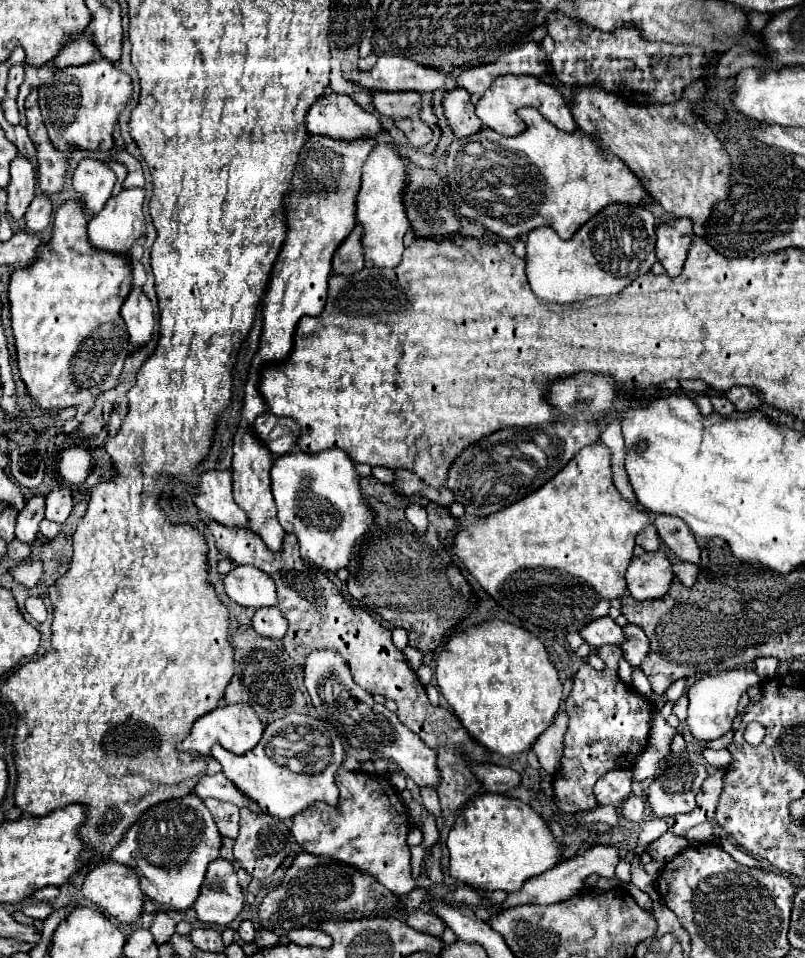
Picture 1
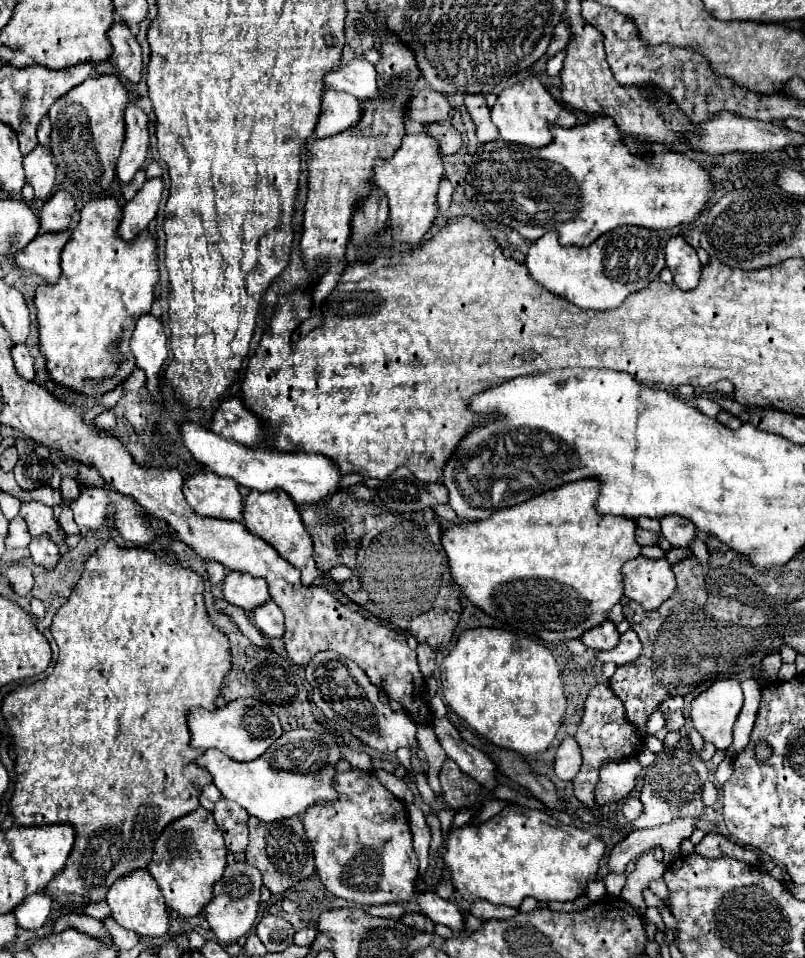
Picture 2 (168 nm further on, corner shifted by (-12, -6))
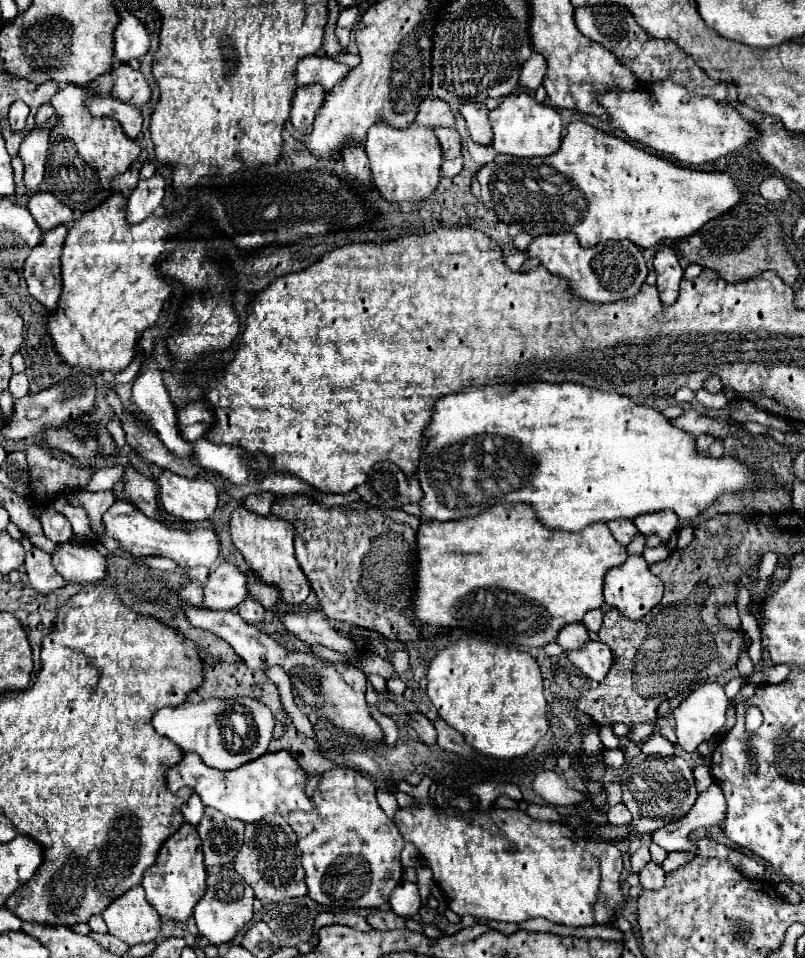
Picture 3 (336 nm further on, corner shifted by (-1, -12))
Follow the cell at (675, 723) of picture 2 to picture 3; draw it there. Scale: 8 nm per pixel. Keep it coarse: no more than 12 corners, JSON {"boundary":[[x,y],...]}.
{"boundary":[[637,725],[629,735],[633,743],[647,741],[657,725]]}

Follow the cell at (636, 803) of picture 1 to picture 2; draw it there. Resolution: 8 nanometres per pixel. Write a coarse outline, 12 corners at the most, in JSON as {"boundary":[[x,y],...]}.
{"boundary":[[636,797],[626,799],[622,813],[628,821],[642,813],[642,803]]}

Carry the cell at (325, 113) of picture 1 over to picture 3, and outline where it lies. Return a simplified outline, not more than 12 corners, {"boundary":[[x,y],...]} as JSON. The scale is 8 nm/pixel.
{"boundary":[[303,85],[295,91],[291,123],[311,133],[323,107],[325,89]]}

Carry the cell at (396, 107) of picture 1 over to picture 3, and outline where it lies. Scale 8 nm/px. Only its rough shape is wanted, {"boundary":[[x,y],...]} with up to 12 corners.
{"boundary":[[437,97],[421,101],[415,123],[455,129],[451,107]]}

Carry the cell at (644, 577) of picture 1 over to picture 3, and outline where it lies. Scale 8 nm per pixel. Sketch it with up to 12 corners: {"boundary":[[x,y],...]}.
{"boundary":[[641,555],[607,571],[605,603],[641,619],[663,583]]}

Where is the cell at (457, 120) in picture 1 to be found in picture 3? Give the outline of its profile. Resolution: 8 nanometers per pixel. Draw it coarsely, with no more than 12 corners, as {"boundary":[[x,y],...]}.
{"boundary":[[471,103],[467,119],[471,139],[489,145],[489,109],[485,103]]}

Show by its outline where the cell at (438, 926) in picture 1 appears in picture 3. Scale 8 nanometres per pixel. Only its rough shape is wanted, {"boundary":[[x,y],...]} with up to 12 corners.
{"boundary":[[373,911],[367,921],[381,931],[405,929],[393,911]]}

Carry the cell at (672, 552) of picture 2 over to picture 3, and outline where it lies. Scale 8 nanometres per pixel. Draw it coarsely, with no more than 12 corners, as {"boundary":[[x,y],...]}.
{"boundary":[[669,545],[647,547],[643,557],[649,565],[671,555]]}

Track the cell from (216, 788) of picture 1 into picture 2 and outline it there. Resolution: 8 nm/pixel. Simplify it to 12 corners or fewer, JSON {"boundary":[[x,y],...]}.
{"boundary":[[208,785],[200,793],[200,805],[212,811],[222,795],[216,785]]}

